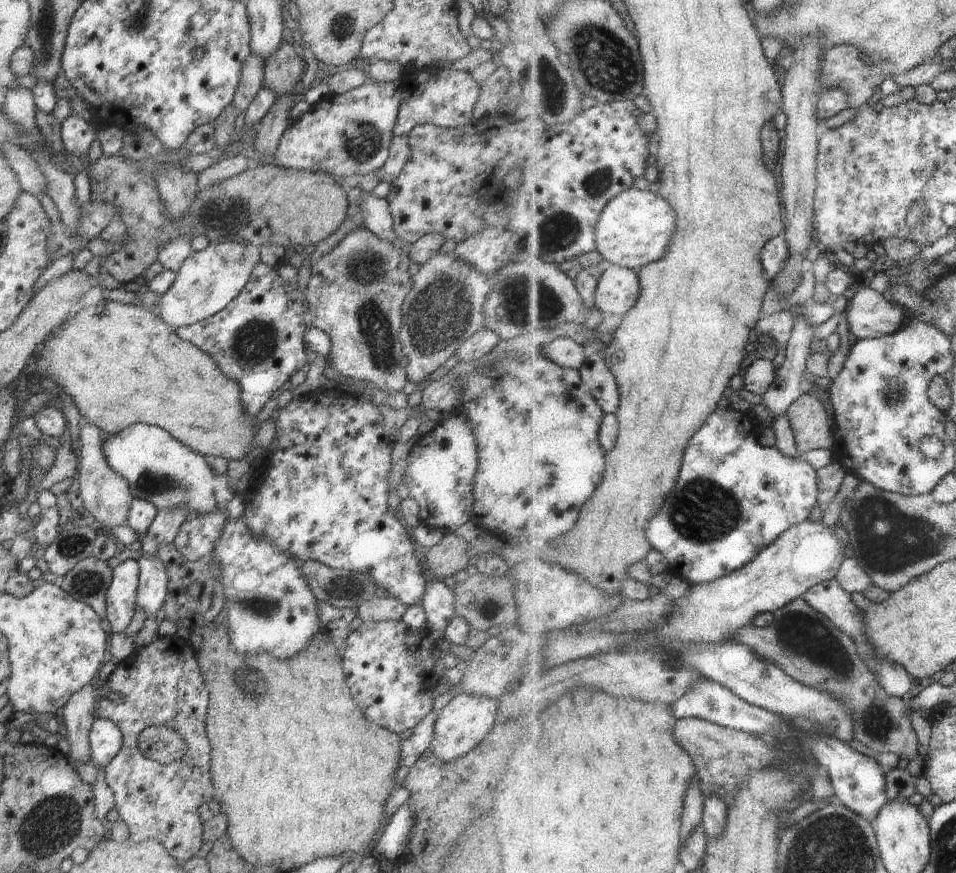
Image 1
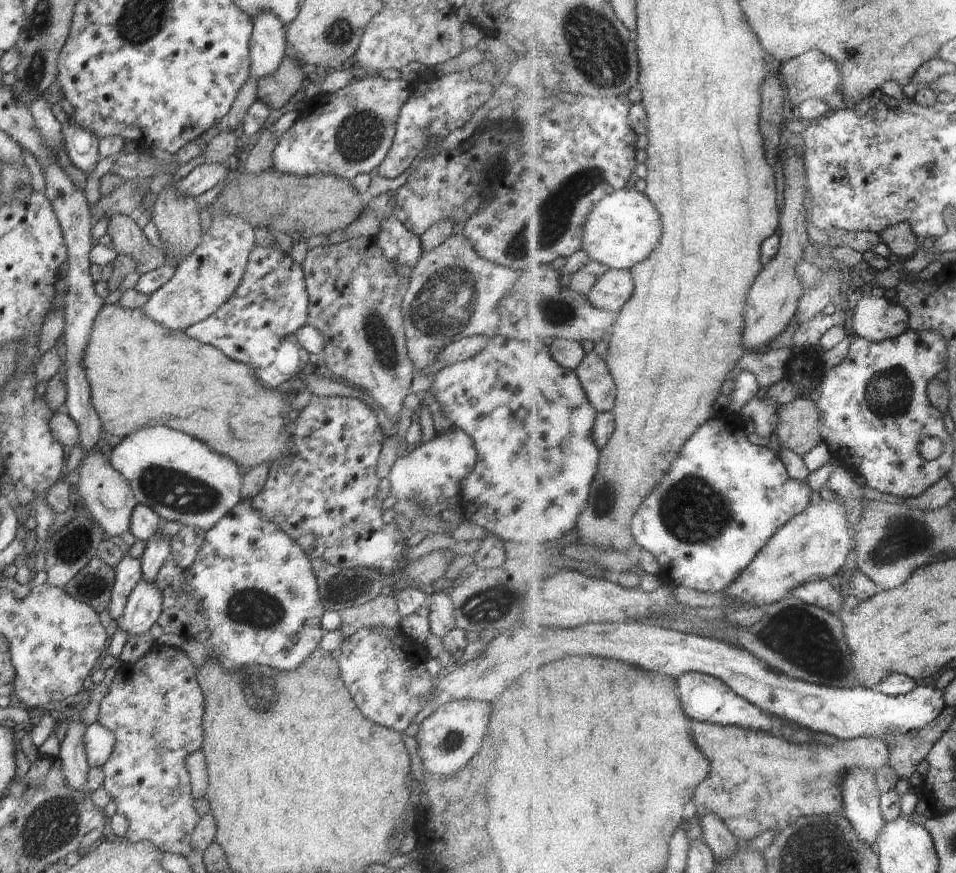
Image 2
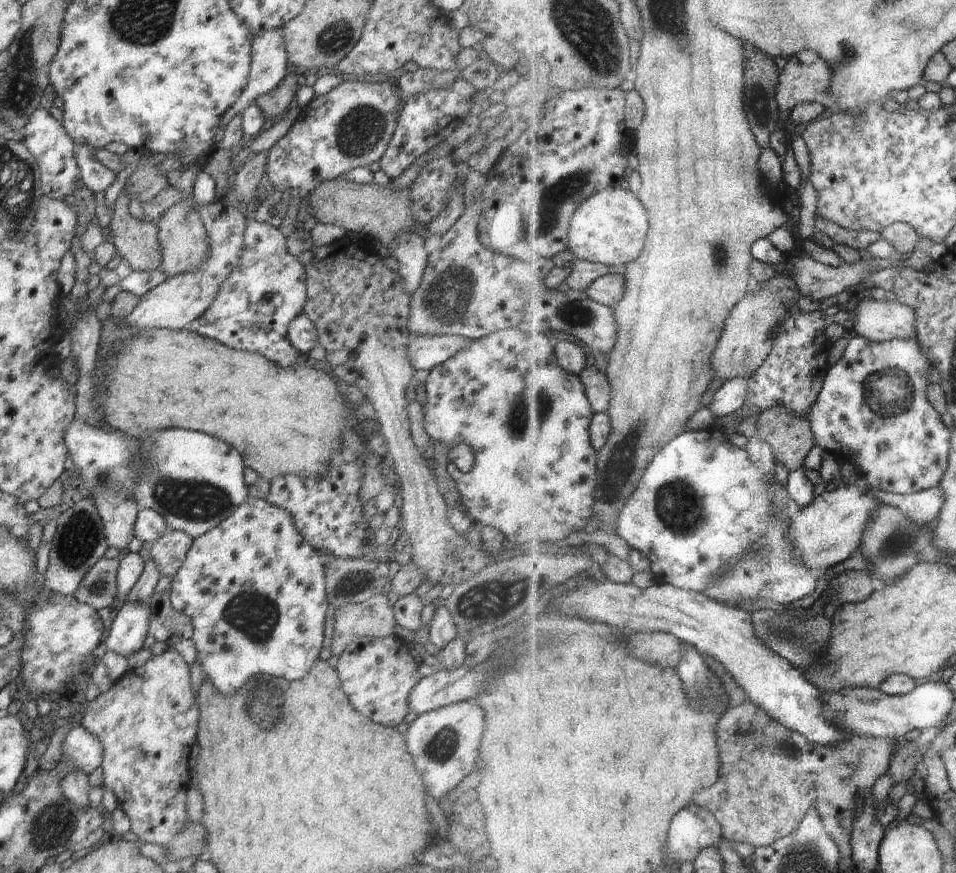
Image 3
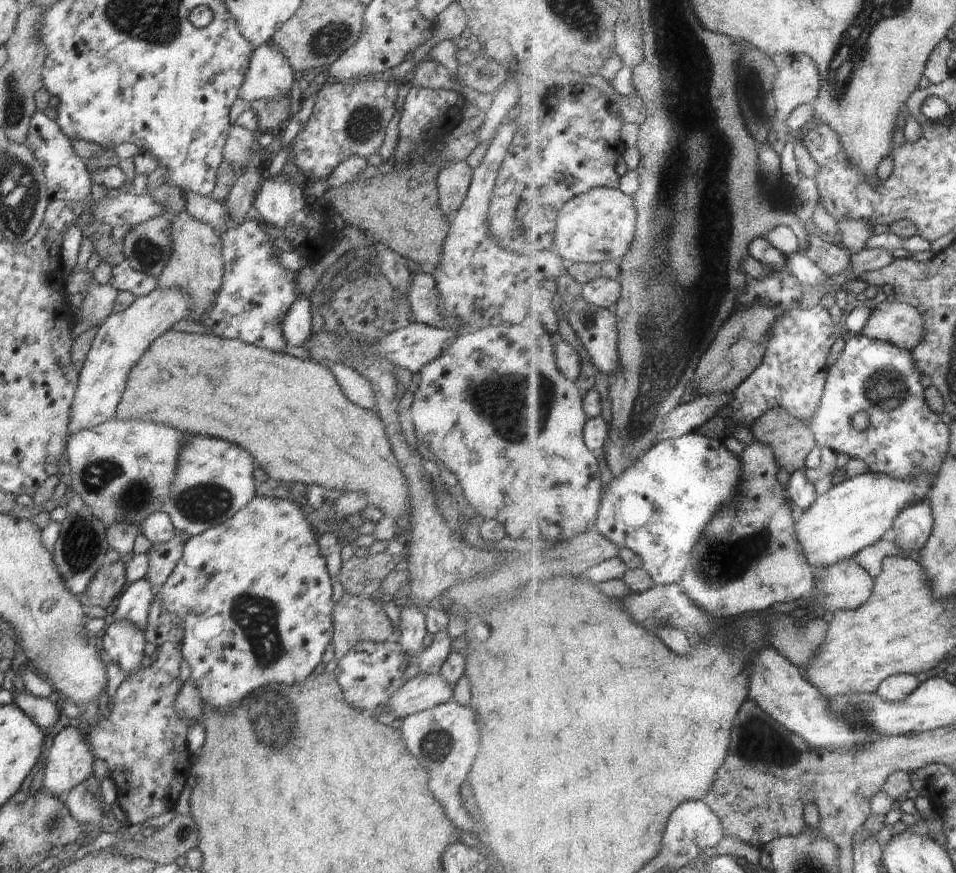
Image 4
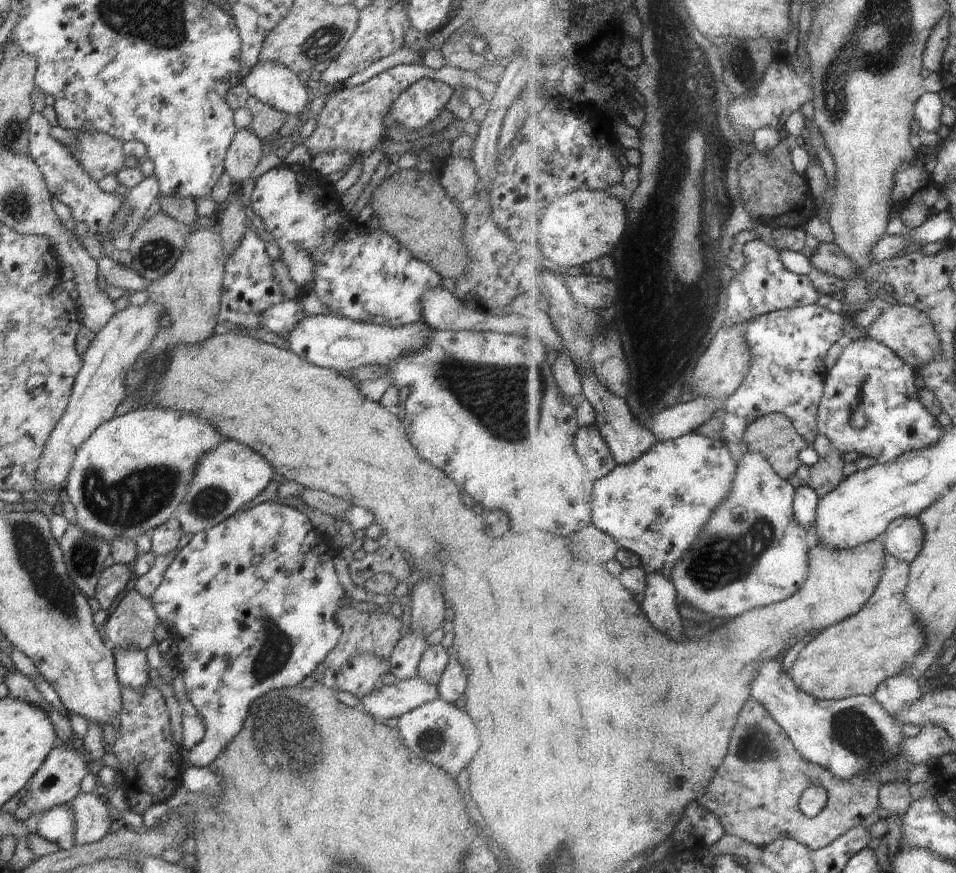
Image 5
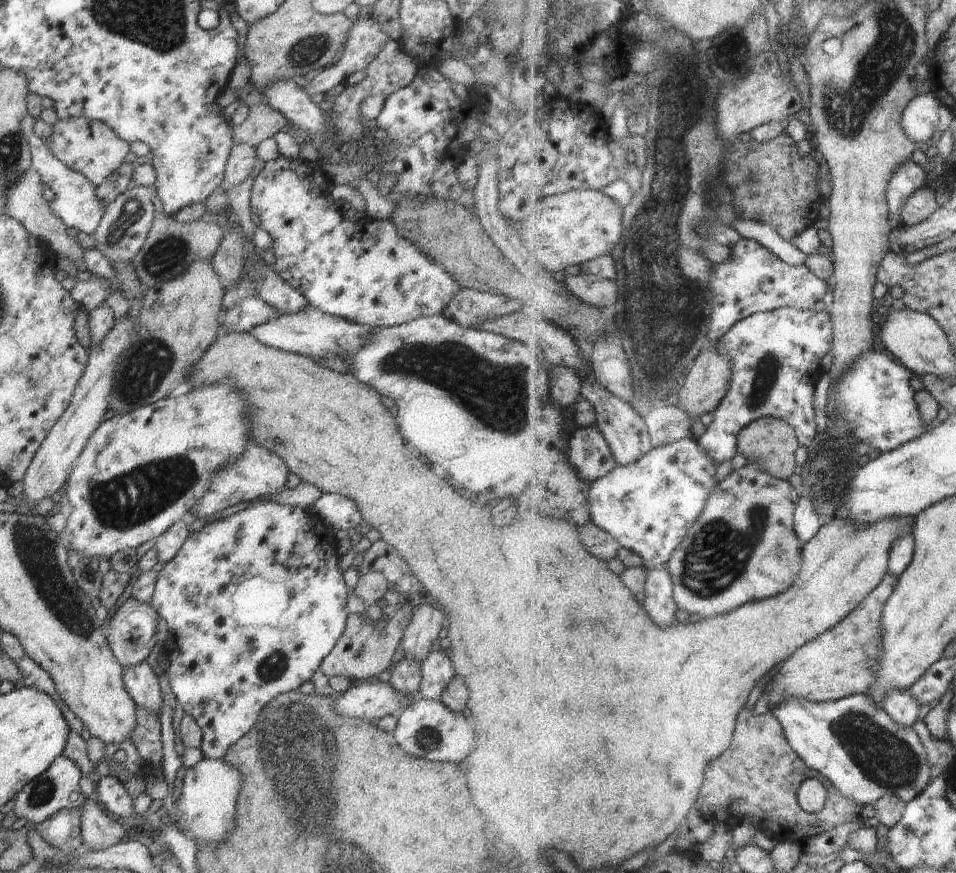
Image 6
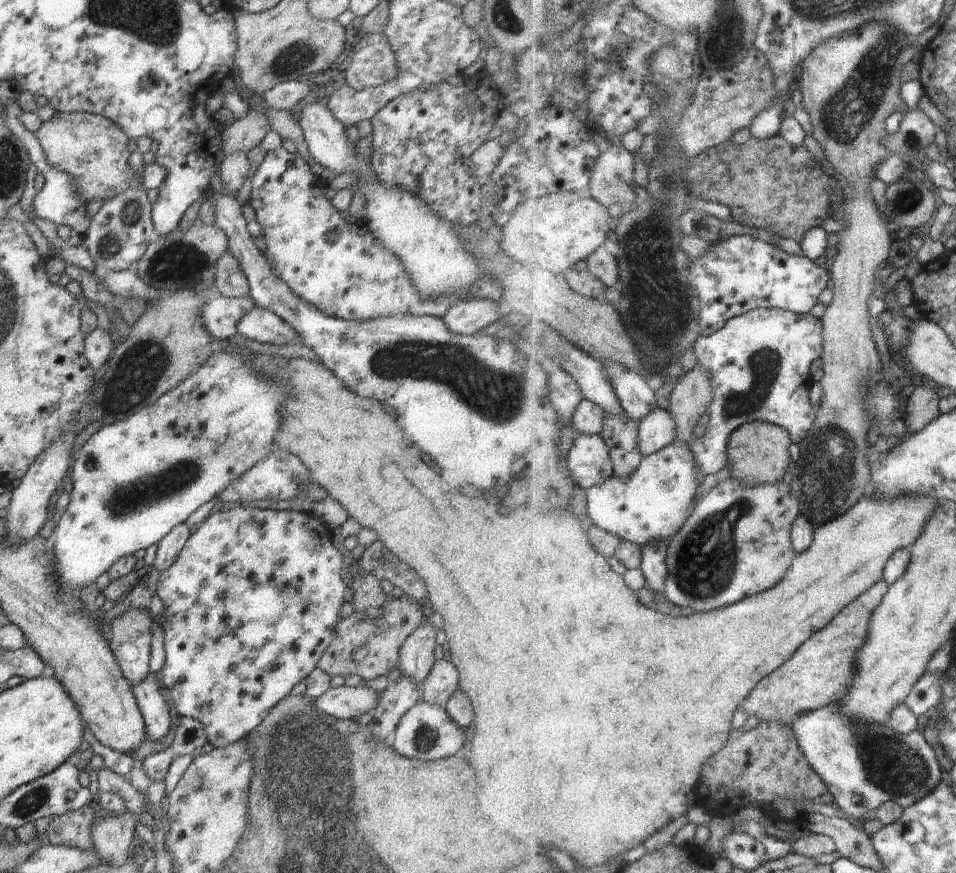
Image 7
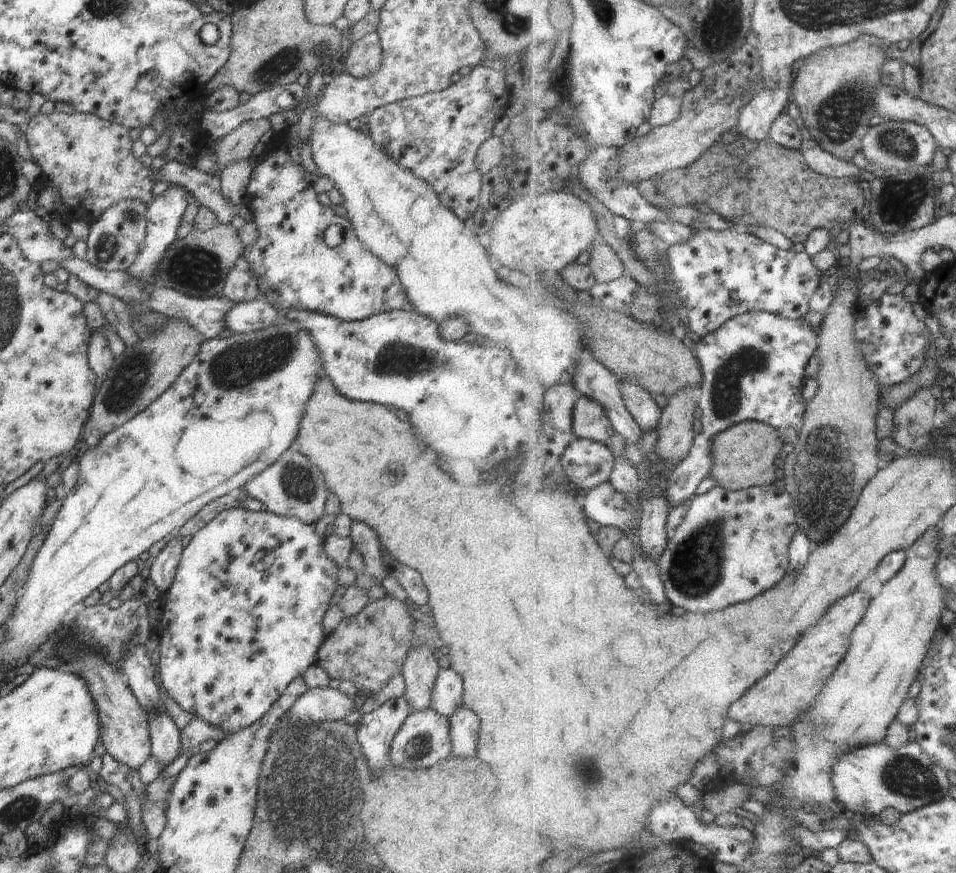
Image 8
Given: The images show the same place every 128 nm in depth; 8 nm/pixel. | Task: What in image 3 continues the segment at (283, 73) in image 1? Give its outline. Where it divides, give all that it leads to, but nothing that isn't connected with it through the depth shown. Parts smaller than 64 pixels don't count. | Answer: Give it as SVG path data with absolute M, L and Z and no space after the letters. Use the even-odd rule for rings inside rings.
M291 68L284 80L272 92L255 98L255 104L262 110L266 119L285 115L289 110L288 105L294 100L302 80L303 75Z

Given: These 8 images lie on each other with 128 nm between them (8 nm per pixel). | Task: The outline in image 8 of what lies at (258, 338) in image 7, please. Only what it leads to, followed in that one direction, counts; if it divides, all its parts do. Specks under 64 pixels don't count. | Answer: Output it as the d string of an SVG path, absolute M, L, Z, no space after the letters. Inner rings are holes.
M264 298L238 303L226 314L226 327L234 333L250 334L278 324L278 311Z

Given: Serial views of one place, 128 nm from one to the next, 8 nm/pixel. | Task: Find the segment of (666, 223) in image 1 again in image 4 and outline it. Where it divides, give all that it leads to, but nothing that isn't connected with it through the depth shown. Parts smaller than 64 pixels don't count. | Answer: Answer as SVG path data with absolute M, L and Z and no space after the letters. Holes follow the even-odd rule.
M596 187L566 204L560 210L556 228L556 250L569 263L619 261L630 254L636 236L636 206L631 195L622 189Z

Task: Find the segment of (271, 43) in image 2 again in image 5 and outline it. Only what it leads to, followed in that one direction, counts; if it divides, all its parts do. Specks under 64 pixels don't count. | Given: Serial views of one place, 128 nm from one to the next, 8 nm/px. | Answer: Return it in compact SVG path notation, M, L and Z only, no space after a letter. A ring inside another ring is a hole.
M258 62L250 74L243 78L242 84L246 86L251 97L257 98L260 102L272 106L276 110L284 111L288 115L292 114L292 116L302 114L313 97L304 84L304 77L276 62Z

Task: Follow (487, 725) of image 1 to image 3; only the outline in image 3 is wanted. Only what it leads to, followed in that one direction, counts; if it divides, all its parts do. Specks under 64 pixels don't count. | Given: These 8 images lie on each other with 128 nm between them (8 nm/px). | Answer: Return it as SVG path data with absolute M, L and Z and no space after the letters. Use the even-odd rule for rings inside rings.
M460 701L425 712L409 726L404 735L415 768L422 775L430 796L433 796L436 801L442 800L474 768L481 744L482 730L484 730L484 710L476 704Z

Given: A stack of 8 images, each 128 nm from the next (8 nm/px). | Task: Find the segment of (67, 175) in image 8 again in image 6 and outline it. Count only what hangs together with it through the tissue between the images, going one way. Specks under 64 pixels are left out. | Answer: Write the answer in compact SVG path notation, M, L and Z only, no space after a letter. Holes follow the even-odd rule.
M84 115L82 118L59 119L52 125L52 136L43 140L60 162L64 162L70 170L76 170L86 176L96 187L115 175L116 170L124 164L124 158L131 151L129 142L118 138L116 132L104 122L90 120Z

